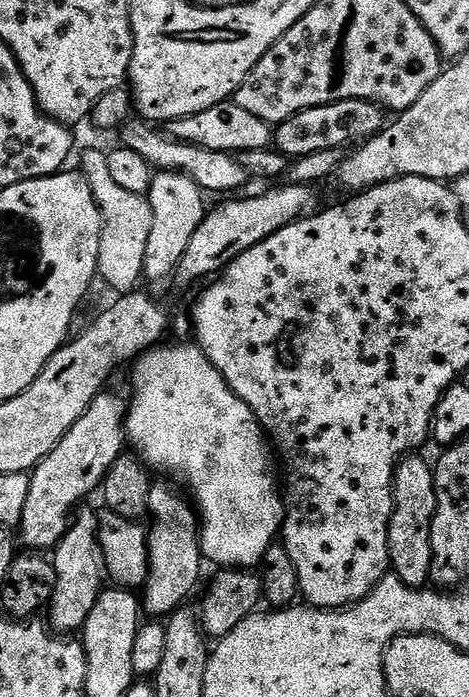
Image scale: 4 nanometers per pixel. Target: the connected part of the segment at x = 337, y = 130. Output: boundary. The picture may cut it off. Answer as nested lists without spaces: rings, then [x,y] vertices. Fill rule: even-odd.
[[[343,100],[333,104],[314,106],[286,118],[274,128],[274,147],[277,152],[289,158],[299,158],[306,154],[318,154],[318,150],[331,148],[347,149],[359,146],[371,136],[377,136],[385,128],[385,109],[368,100]],[[347,144],[352,144],[348,145]]]

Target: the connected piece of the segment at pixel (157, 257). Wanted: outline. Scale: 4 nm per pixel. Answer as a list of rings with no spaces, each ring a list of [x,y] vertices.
[[[157,171],[153,175],[147,197],[154,214],[154,223],[150,225],[150,242],[146,242],[143,279],[152,284],[160,284],[163,280],[171,281],[175,277],[182,262],[182,254],[186,254],[186,246],[190,246],[190,238],[194,238],[194,230],[202,226],[206,215],[206,193],[186,174]]]

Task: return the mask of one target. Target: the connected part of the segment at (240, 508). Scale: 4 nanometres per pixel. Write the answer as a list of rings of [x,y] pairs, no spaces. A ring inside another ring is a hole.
[[[192,342],[185,348],[164,347],[149,348],[131,365],[132,396],[127,401],[127,443],[136,447],[135,455],[153,473],[175,478],[190,493],[198,513],[200,550],[205,561],[213,560],[220,564],[216,566],[221,569],[255,569],[263,563],[268,548],[281,535],[285,510],[281,489],[276,489],[278,472],[272,469],[273,453],[264,428],[254,410],[234,394],[224,381],[224,375],[213,366],[210,358],[206,358],[200,347]]]

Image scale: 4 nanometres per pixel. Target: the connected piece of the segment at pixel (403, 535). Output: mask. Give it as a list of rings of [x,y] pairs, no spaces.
[[[408,454],[396,465],[396,477],[392,480],[392,517],[388,520],[388,558],[391,571],[411,588],[422,588],[429,583],[432,575],[432,543],[430,530],[436,509],[434,490],[434,468],[420,454]]]

